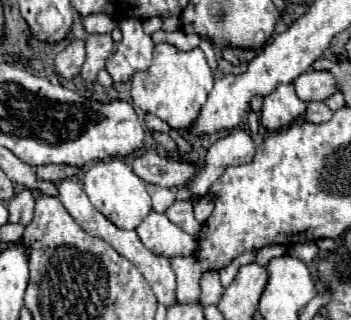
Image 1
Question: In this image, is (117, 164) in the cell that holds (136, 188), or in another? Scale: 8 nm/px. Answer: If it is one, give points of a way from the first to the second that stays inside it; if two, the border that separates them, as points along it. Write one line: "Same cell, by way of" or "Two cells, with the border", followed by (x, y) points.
Same cell, by way of (124, 176)

